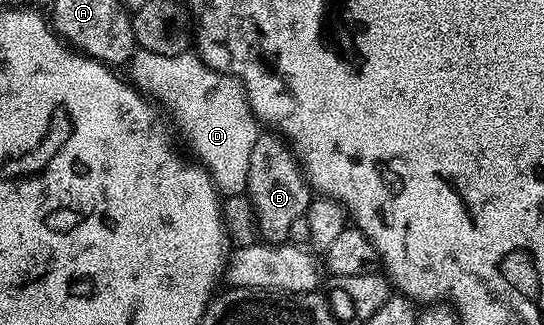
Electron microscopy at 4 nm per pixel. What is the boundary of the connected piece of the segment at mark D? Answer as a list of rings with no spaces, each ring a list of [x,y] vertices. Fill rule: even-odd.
[[[190,50],[179,56],[135,51],[128,71],[134,87],[165,109],[180,136],[182,131],[197,163],[209,172],[219,193],[223,197],[243,195],[248,182],[248,157],[252,146],[256,146],[260,122],[250,109],[242,81],[226,72],[212,70]]]

